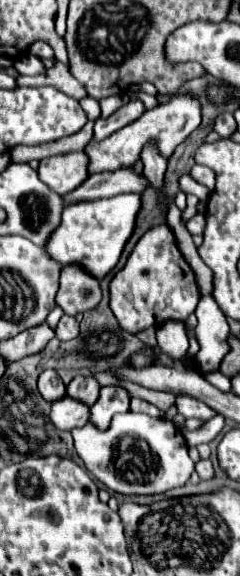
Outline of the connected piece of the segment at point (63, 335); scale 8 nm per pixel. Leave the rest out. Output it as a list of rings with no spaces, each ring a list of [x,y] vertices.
[[[63,314],[61,320],[59,320],[59,324],[57,324],[57,328],[55,328],[55,336],[57,336],[59,340],[73,340],[77,334],[79,334],[79,324],[77,324],[77,320],[75,320],[73,316]]]

